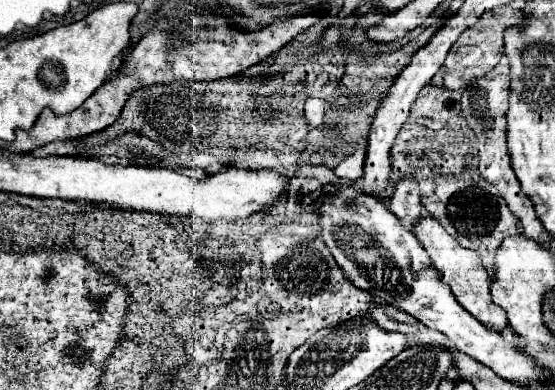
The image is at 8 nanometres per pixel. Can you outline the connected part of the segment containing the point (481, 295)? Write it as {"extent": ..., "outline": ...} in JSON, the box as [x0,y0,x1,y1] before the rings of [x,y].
{"extent":[412,216,508,332],"outline":[[[432,216],[420,218],[412,232],[416,234],[416,238],[424,246],[424,250],[430,254],[430,258],[432,258],[432,262],[434,262],[440,278],[442,278],[442,282],[446,282],[452,288],[452,294],[456,296],[460,306],[464,310],[468,310],[470,314],[474,314],[474,318],[478,318],[478,322],[482,322],[488,330],[502,332],[508,326],[506,312],[500,306],[496,306],[492,302],[492,298],[490,298],[490,282],[492,280],[490,280],[488,272],[484,270],[478,254],[474,250],[462,248],[450,234],[446,234],[446,230]]]}

